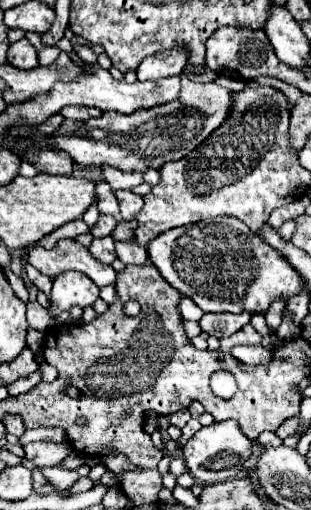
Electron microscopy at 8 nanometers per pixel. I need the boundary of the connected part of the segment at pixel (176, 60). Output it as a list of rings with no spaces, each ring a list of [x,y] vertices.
[[[182,45],[172,47],[164,53],[156,53],[144,59],[138,67],[138,79],[140,81],[148,81],[148,79],[160,81],[170,75],[180,75],[186,63],[188,63],[188,51]]]

